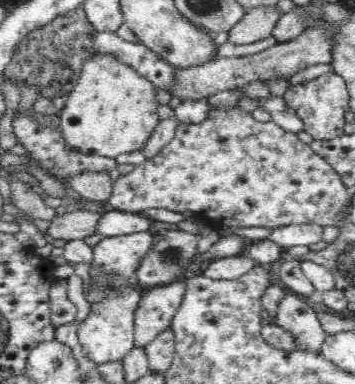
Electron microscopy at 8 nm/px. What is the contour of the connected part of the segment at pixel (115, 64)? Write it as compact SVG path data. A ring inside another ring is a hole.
M95 51L94 55L83 63L79 80L68 94L63 110L58 113L61 135L65 142L86 157L103 156L116 159L122 153L142 150L161 120L158 116L158 107L161 104L156 101L154 86L150 80L138 74L130 65L118 60L116 56Z

